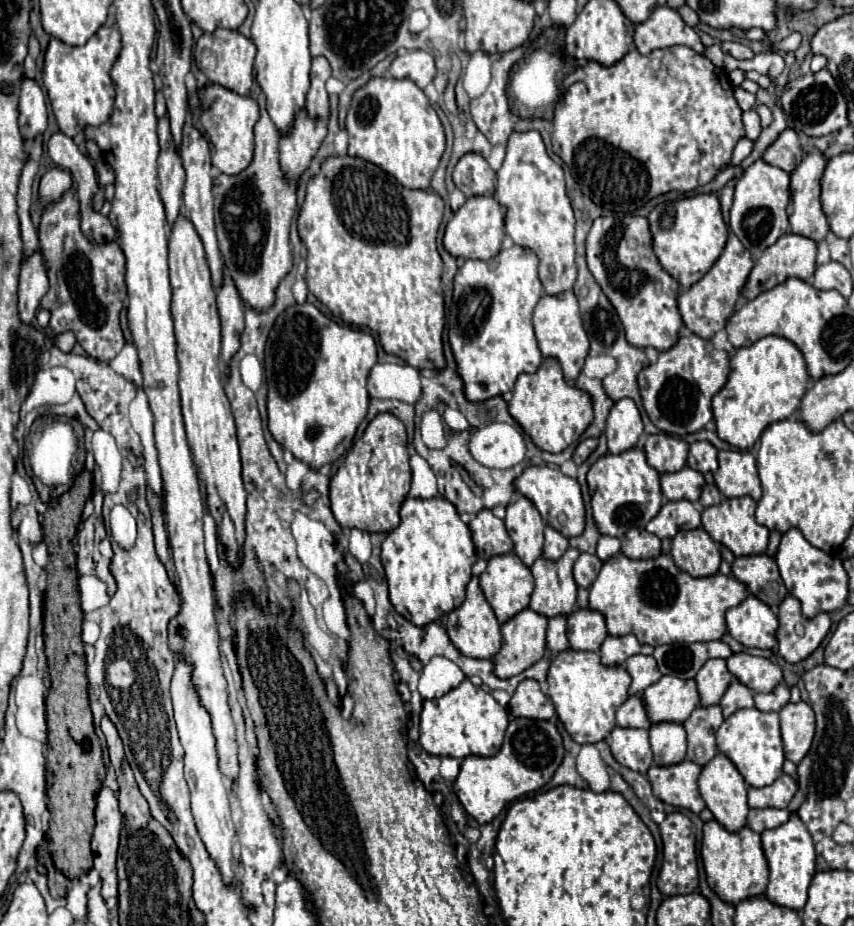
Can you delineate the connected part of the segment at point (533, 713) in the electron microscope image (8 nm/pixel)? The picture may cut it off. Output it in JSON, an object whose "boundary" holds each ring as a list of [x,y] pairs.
{"boundary":[[[522,680],[508,704],[512,716],[526,716],[526,718],[540,718],[548,720],[554,716],[554,704],[550,696],[540,690],[536,680]]]}

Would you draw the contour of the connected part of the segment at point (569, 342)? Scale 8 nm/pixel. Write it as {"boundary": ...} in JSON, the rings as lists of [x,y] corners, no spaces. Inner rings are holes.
{"boundary":[[[572,290],[568,292],[560,292],[560,294],[544,294],[540,298],[540,302],[536,304],[534,308],[534,332],[536,332],[536,340],[540,344],[540,350],[542,354],[548,358],[558,358],[562,370],[564,370],[564,378],[570,382],[570,380],[576,380],[580,370],[582,370],[582,364],[584,364],[584,358],[588,356],[588,350],[590,350],[590,342],[588,342],[588,336],[586,336],[586,330],[582,326],[582,316],[580,316],[580,308],[578,308],[578,300],[574,296]]]}

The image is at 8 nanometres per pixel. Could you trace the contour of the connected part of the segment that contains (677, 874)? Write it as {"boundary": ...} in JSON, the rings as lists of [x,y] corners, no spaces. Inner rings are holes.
{"boundary":[[[672,812],[660,824],[660,834],[664,842],[664,862],[658,874],[658,890],[666,896],[674,894],[690,894],[698,888],[698,862],[696,862],[696,848],[694,848],[694,834],[692,822],[682,812]],[[694,848],[694,856],[692,856]]]}

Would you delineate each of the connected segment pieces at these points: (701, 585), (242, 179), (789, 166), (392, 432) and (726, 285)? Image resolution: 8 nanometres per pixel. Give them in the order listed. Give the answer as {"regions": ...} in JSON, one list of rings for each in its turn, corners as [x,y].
{"regions":[[[[616,554],[604,562],[598,578],[590,586],[590,608],[598,610],[606,618],[608,634],[624,636],[634,634],[640,644],[660,646],[660,644],[676,644],[676,642],[710,642],[720,640],[726,634],[726,610],[738,606],[748,596],[746,584],[736,580],[734,576],[724,576],[720,572],[704,578],[694,578],[688,572],[680,570],[670,554],[660,554],[650,560],[632,560],[624,554]]],[[[258,98],[260,118],[254,126],[254,160],[236,176],[218,174],[214,178],[214,210],[216,210],[216,234],[224,260],[226,274],[234,280],[238,294],[250,308],[270,308],[274,304],[274,288],[282,282],[292,268],[292,250],[288,244],[290,222],[296,212],[294,184],[286,182],[278,164],[278,140],[280,134],[266,112],[266,98]]],[[[786,128],[786,130],[782,130],[782,132],[778,134],[778,138],[766,148],[766,152],[764,152],[762,158],[764,158],[768,164],[780,166],[782,170],[792,172],[792,170],[800,164],[802,156],[804,156],[804,150],[802,150],[802,146],[800,146],[800,142],[798,142],[796,132],[794,132],[792,128]]],[[[378,414],[362,438],[354,442],[330,482],[332,512],[342,528],[358,528],[364,532],[390,532],[400,524],[400,506],[410,490],[410,464],[406,450],[406,428],[394,414]]],[[[730,232],[722,256],[708,270],[708,274],[680,294],[678,310],[682,314],[684,324],[694,334],[698,334],[700,338],[712,338],[716,332],[724,330],[726,320],[730,318],[730,314],[734,312],[734,308],[736,308],[736,304],[738,304],[738,300],[742,296],[742,288],[744,288],[744,284],[748,280],[748,274],[750,274],[752,266],[754,266],[754,260],[752,260],[750,252],[742,246],[738,236],[734,236]]]]}

